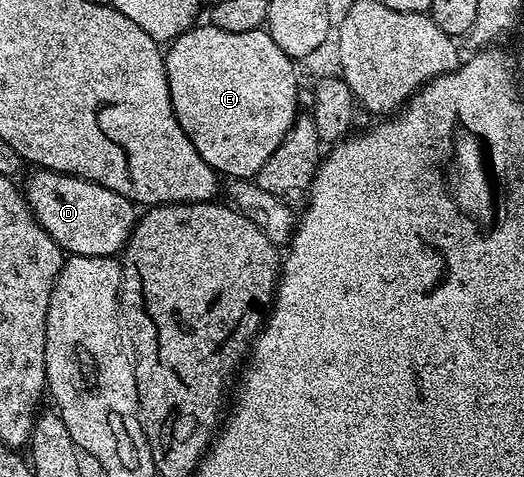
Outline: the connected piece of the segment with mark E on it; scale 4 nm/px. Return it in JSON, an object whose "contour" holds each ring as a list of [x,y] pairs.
{"contour":[[[211,23],[205,25],[197,24],[195,27],[188,28],[177,39],[167,46],[164,53],[164,66],[166,67],[166,79],[170,87],[170,99],[174,107],[174,115],[178,119],[178,123],[182,127],[184,134],[190,139],[190,143],[194,143],[194,147],[198,151],[198,155],[202,155],[202,159],[206,159],[206,163],[217,174],[223,175],[228,179],[252,179],[255,178],[256,172],[263,167],[266,159],[270,159],[270,155],[274,155],[274,151],[278,151],[278,147],[282,143],[282,139],[286,139],[289,133],[293,132],[298,110],[300,105],[300,89],[296,86],[296,69],[293,58],[286,55],[286,51],[282,51],[282,47],[278,47],[278,43],[274,43],[274,39],[264,29],[255,29],[254,31],[222,31],[218,26]]]}

